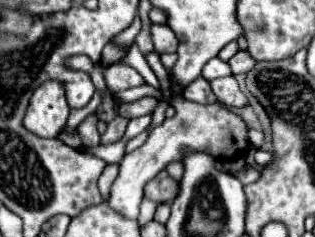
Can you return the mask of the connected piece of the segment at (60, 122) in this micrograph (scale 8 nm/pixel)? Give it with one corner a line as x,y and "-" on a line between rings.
45,81
31,95
23,125
39,137
57,137
69,117
65,87
59,81

